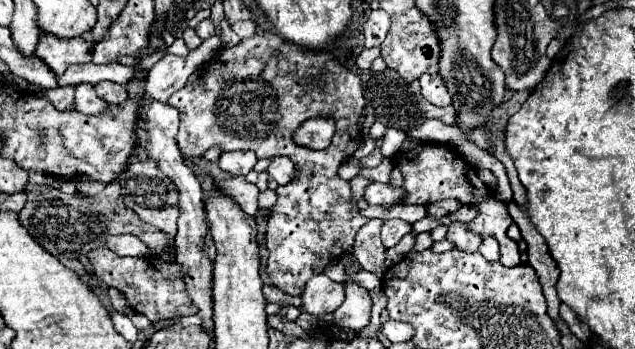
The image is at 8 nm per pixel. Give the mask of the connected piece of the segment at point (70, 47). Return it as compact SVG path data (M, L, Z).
M43 36L37 44L35 54L57 74L65 74L65 70L73 64L85 64L91 62L93 44L85 42L83 38L71 38L71 40L59 40L51 36Z

